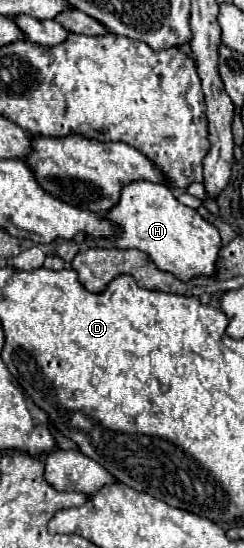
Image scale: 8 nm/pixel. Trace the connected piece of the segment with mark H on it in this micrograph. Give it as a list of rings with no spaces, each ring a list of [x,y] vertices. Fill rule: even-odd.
[[[133,180],[123,186],[119,202],[105,212],[105,218],[121,228],[121,236],[109,238],[115,248],[139,248],[149,254],[159,270],[167,270],[179,280],[187,282],[193,276],[213,276],[221,238],[215,226],[205,222],[197,210],[183,206],[167,184],[153,184],[147,180]]]

